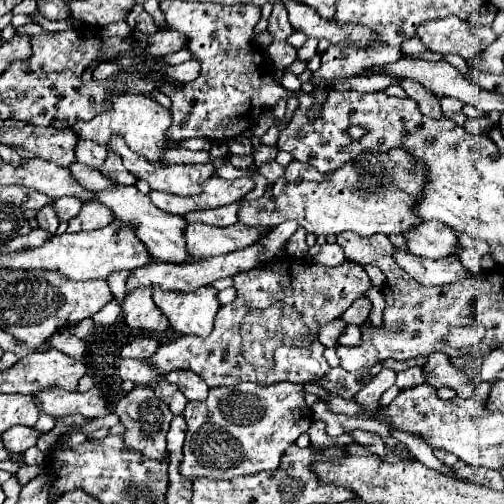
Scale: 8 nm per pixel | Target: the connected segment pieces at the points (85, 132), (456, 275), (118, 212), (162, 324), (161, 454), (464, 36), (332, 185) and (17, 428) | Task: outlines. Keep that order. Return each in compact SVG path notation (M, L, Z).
M108 95L108 103L110 107L106 111L102 111L90 121L78 121L70 128L82 139L93 140L104 145L108 145L108 137L112 133L118 133L124 137L130 149L144 155L152 163L160 165L158 157L160 157L160 151L166 149L164 131L170 125L170 111L144 95Z
M396 249L394 259L398 265L406 265L406 271L422 285L442 285L466 277L470 271L462 267L458 257L444 257L444 259L424 259L402 249Z
M126 185L108 187L104 191L96 191L94 201L108 207L114 213L114 219L124 221L124 223L132 223L132 229L134 229L136 237L146 245L146 249L156 259L168 261L168 263L180 263L180 261L190 259L188 253L186 253L186 245L184 245L184 225L186 225L184 217L162 213L160 209L156 209L150 203L150 197L140 193L136 187L126 187Z
M140 287L128 293L122 301L122 315L126 325L142 331L164 331L168 329L168 319L152 301L152 289Z
M138 385L126 397L122 397L116 405L116 415L120 417L120 423L126 427L124 443L128 445L128 449L134 449L144 457L156 461L162 461L166 457L166 435L174 415L168 409L168 405L154 395L154 389L150 385Z
M454 15L422 25L416 35L430 51L458 53L462 59L472 59L496 39L492 27L472 25L468 19Z
M392 149L390 153L366 153L354 163L348 163L328 175L318 173L310 163L292 161L286 173L256 199L240 199L238 221L252 227L276 227L288 219L298 221L308 233L314 235L338 235L352 231L360 237L374 233L390 235L404 233L408 227L418 225L420 217L412 213L412 201L420 197L420 173L414 177L408 173L412 157L404 149Z
M14 425L12 429L8 429L8 431L2 433L4 447L12 455L14 453L24 453L28 447L34 447L40 437L42 437L40 431L36 431L34 427L26 427L26 425Z

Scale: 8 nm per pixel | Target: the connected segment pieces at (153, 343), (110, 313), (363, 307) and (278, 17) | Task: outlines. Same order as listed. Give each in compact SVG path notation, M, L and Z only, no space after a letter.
M148 335L136 337L136 339L130 341L128 345L124 345L122 357L138 357L138 359L142 359L142 357L152 357L152 355L156 353L158 345L160 345L160 343L158 343L158 339L154 339L154 337L148 337Z
M114 297L108 305L104 305L98 313L96 313L92 319L98 323L98 325L112 325L116 319L118 319L118 315L120 315L120 303L118 303L118 299Z
M362 297L362 299L356 299L348 309L346 313L342 315L348 323L356 323L356 325L362 325L362 321L366 321L370 313L370 299L368 297Z
M274 3L274 9L272 9L272 15L268 19L268 31L274 35L274 39L286 39L290 33L292 33L292 25L288 21L288 13L286 13L286 7L282 3Z

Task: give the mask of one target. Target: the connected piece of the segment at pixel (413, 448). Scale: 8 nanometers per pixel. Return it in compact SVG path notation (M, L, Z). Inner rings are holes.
M392 433L392 435L394 435L398 441L406 443L408 449L410 449L410 453L412 453L420 463L430 465L430 467L436 469L436 471L442 471L442 473L446 473L446 475L454 475L454 477L456 477L456 473L454 473L450 467L446 467L444 463L440 463L440 461L434 457L432 449L430 449L428 445L424 445L422 441L416 441L416 437L404 437L404 433Z

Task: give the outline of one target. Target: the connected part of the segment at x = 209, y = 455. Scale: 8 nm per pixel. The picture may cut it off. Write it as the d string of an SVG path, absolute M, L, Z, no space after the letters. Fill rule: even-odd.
M240 383L234 387L212 387L208 399L188 401L184 417L188 433L180 473L184 473L188 481L196 477L232 479L264 469L276 469L286 447L306 433L312 421L302 385L296 383Z

